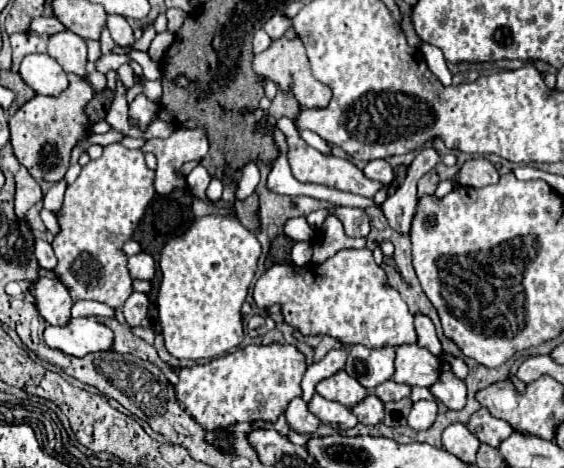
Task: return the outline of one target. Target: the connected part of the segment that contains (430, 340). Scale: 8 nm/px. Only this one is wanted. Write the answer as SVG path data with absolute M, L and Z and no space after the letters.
M423 314L415 316L415 330L417 330L419 346L427 348L429 352L435 352L435 356L443 354L441 342L439 342L439 338L435 334L435 326L433 326L433 322L427 316L423 316Z

